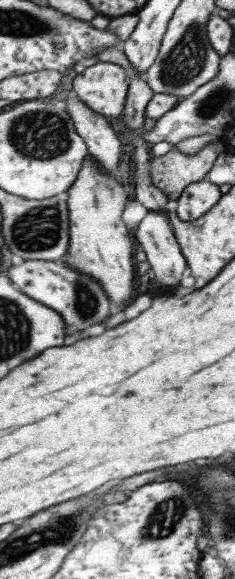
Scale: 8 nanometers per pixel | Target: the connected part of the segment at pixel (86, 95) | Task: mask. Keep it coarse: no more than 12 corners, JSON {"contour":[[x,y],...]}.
{"contour":[[97,60],[72,89],[93,111],[121,118],[129,95],[121,65]]}

